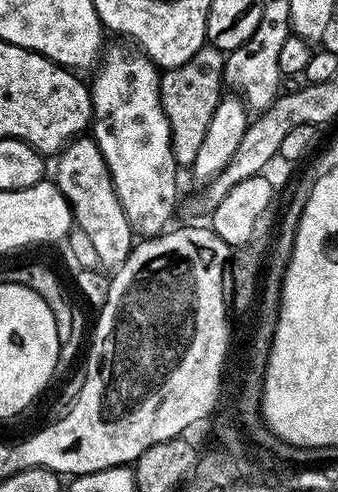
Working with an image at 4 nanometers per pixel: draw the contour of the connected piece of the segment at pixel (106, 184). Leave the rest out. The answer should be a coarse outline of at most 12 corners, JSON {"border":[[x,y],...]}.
{"border":[[76,136],[53,182],[114,270],[133,233],[97,142]]}

